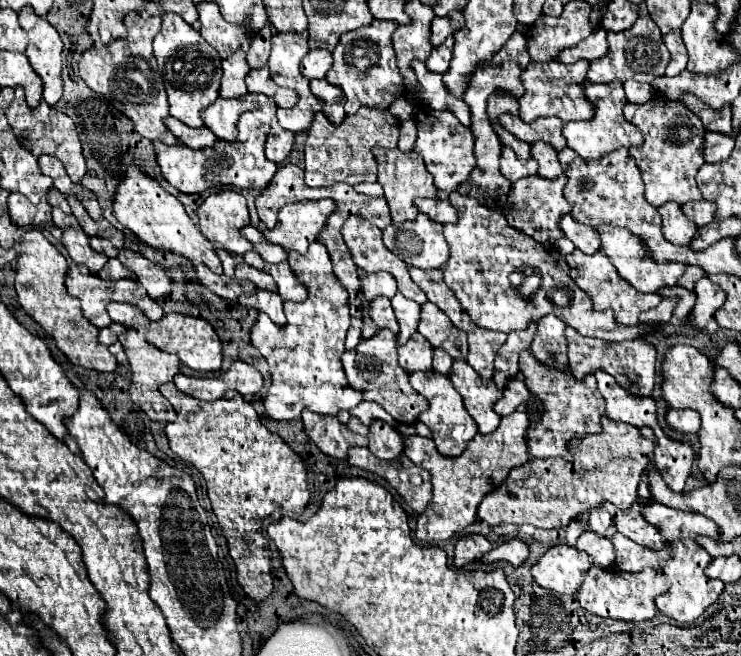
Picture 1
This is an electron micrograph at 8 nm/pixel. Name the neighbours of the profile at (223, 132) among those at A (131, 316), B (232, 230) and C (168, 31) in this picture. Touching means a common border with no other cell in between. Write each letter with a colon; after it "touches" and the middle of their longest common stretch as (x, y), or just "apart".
A: apart
B: apart
C: touches (204, 109)

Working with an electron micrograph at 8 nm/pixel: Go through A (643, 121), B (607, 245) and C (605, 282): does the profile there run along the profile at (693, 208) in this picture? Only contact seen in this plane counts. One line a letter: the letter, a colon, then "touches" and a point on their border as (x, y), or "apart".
A: touches (691, 201)
B: apart
C: apart

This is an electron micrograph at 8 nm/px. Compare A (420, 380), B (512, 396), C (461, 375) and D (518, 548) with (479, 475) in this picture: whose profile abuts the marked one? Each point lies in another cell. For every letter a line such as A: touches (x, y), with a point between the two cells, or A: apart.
A: touches (441, 454)
B: touches (511, 412)
C: touches (497, 426)
D: apart

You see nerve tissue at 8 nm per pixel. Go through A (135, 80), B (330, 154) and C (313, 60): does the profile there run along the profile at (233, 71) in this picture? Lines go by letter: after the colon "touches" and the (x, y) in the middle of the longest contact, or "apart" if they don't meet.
A: apart
B: apart
C: apart

